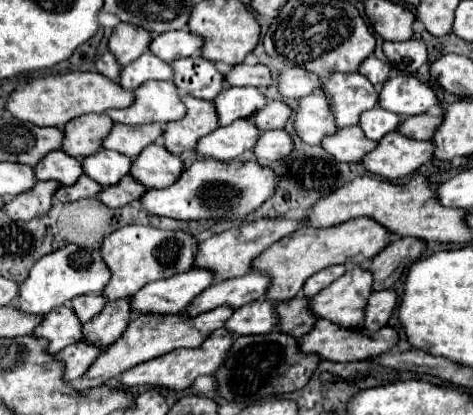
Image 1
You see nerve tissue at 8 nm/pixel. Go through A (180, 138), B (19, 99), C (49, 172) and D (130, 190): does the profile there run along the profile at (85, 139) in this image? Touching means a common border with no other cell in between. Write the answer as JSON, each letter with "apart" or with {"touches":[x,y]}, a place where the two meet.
{"A":"apart","B":{"touches":[82,115]},"C":{"touches":[69,154]},"D":"apart"}

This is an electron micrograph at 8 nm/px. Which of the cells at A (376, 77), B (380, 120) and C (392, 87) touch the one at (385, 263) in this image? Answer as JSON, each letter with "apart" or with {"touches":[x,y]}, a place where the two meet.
{"A":"apart","B":"apart","C":"apart"}

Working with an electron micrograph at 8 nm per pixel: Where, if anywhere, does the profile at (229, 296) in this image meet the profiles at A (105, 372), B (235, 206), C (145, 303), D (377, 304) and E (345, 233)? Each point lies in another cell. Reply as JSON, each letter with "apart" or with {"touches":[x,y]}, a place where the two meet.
{"A":{"touches":[209,310]},"B":"apart","C":{"touches":[199,294]},"D":"apart","E":{"touches":[268,276]}}

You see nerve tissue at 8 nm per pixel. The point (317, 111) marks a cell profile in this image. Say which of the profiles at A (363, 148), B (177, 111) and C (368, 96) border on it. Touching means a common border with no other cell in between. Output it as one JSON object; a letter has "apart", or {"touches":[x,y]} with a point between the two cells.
{"A":{"touches":[326,135]},"B":"apart","C":{"touches":[329,108]}}

